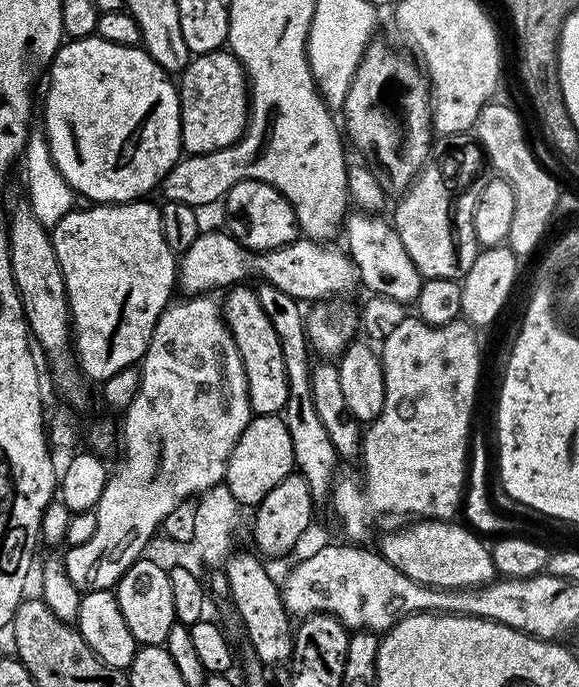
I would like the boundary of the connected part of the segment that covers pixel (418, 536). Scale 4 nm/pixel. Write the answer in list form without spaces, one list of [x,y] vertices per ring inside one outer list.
[[[419,519],[413,521],[410,528],[403,530],[402,534],[394,534],[390,541],[383,544],[382,555],[397,570],[402,571],[412,581],[423,586],[433,586],[433,588],[456,589],[479,587],[496,576],[496,567],[493,562],[491,549],[481,541],[483,540],[475,531],[465,525],[456,524],[454,520],[434,520]]]

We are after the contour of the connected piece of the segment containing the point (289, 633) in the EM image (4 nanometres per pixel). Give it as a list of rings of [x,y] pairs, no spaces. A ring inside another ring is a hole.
[[[229,559],[224,569],[224,573],[227,578],[231,580],[229,595],[231,597],[236,596],[236,608],[240,611],[240,620],[244,623],[245,630],[248,631],[248,640],[252,643],[253,650],[256,651],[257,658],[255,657],[255,659],[264,666],[266,666],[266,664],[280,664],[287,656],[289,658],[293,655],[294,635],[293,625],[288,625],[290,615],[287,609],[284,608],[284,604],[281,600],[281,593],[278,591],[276,584],[272,585],[271,578],[264,572],[252,572],[249,574],[248,579],[238,579],[242,572],[240,569],[236,568],[235,562],[235,559]]]

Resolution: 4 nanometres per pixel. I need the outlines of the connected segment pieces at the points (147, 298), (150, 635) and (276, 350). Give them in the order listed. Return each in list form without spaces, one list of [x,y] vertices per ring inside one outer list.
[[[141,198],[126,204],[77,207],[50,230],[54,254],[58,254],[58,266],[62,266],[62,278],[68,291],[75,360],[79,371],[97,382],[106,381],[122,369],[143,361],[155,324],[173,299],[172,287],[174,290],[178,284],[177,253],[172,252],[170,246],[166,246],[166,238],[162,238],[160,208],[148,202]]]
[[[141,558],[122,574],[114,585],[118,610],[122,610],[122,618],[126,618],[126,626],[130,626],[130,634],[134,634],[137,645],[167,645],[170,630],[177,624],[176,603],[174,602],[174,586],[169,569],[163,568],[156,560]]]
[[[238,284],[229,289],[223,301],[223,318],[232,332],[242,358],[242,366],[248,383],[248,405],[257,416],[275,416],[283,413],[288,398],[287,372],[282,346],[272,322],[262,310],[256,291],[249,285]]]

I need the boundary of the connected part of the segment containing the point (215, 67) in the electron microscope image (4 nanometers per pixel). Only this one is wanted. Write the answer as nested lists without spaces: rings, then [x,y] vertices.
[[[221,50],[202,56],[192,56],[188,67],[182,73],[184,85],[179,85],[180,93],[180,143],[185,153],[201,156],[222,150],[238,143],[244,136],[249,118],[249,97],[246,95],[246,73],[244,65],[231,51]]]

